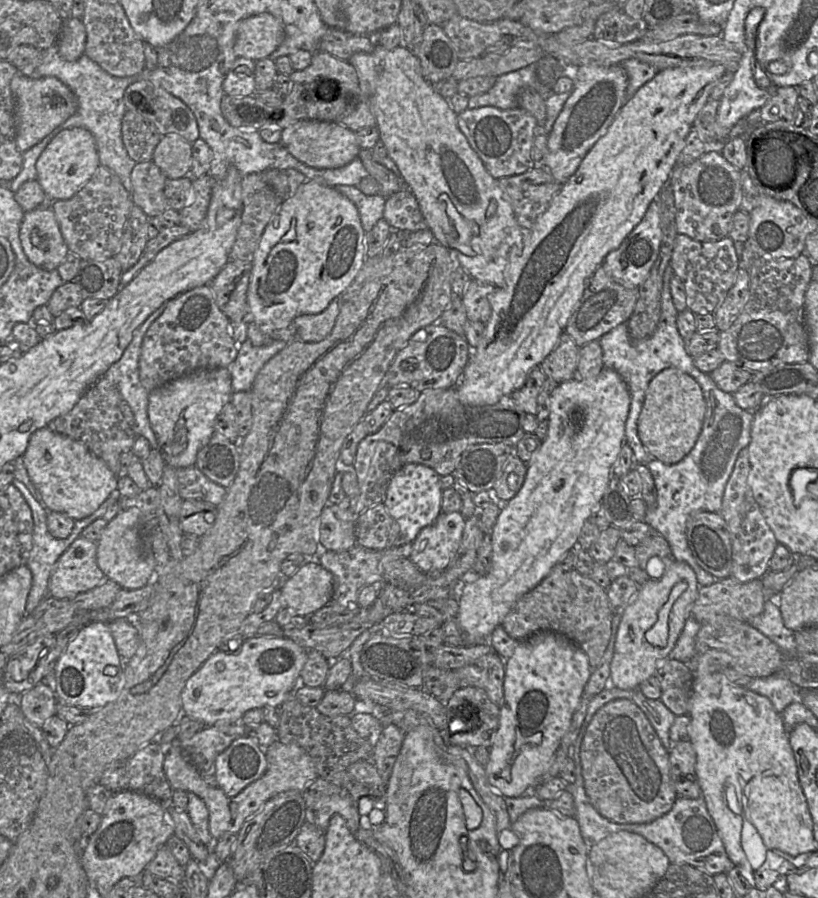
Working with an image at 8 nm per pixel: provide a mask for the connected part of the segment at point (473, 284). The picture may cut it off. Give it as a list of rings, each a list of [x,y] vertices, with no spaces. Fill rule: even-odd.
[[[471,278],[462,296],[469,321],[479,321],[486,325],[492,313],[489,296],[495,289],[496,287],[493,284]]]

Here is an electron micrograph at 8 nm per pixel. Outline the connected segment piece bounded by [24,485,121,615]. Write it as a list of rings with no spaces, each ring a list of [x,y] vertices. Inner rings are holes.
[[[24,485],[25,489],[29,494],[27,496],[27,504],[29,505],[32,517],[33,517],[33,538],[32,538],[32,548],[29,552],[29,556],[27,559],[27,567],[30,569],[32,573],[32,586],[28,594],[26,607],[24,615],[29,615],[39,604],[40,602],[48,595],[48,583],[51,573],[53,571],[54,565],[56,564],[57,560],[61,556],[61,554],[76,540],[80,535],[82,530],[94,522],[96,519],[102,517],[106,510],[113,505],[114,503],[118,502],[121,498],[120,494],[115,490],[113,491],[110,496],[98,507],[98,509],[91,514],[90,516],[75,520],[74,527],[70,533],[70,535],[64,539],[57,539],[54,538],[48,531],[47,527],[47,509],[44,507],[43,503],[39,503],[30,493],[28,488]]]

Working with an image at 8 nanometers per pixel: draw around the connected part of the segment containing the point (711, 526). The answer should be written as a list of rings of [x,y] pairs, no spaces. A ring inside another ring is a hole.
[[[719,512],[692,513],[687,521],[687,541],[695,561],[706,572],[717,580],[731,575],[731,537]]]

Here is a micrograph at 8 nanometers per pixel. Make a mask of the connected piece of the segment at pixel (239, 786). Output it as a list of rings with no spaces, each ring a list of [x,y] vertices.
[[[242,736],[235,739],[215,759],[214,775],[220,787],[228,797],[236,796],[242,789],[260,778],[267,767],[265,756],[266,746],[259,746],[257,739]]]

